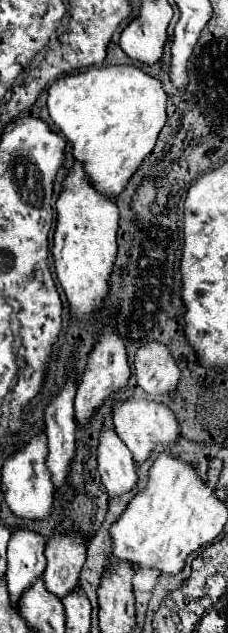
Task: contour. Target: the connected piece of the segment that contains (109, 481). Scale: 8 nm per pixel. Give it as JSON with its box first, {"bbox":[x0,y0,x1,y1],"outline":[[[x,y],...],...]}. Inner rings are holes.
{"bbox":[97,425,135,497],"outline":[[[103,425],[99,431],[97,465],[109,497],[119,497],[135,487],[135,461],[113,427]]]}

